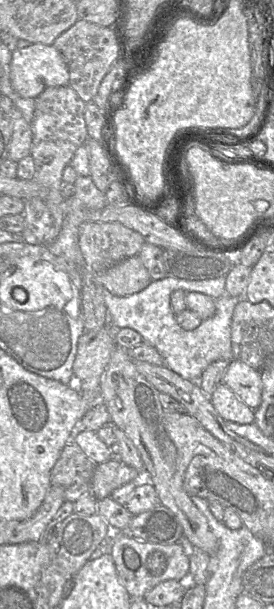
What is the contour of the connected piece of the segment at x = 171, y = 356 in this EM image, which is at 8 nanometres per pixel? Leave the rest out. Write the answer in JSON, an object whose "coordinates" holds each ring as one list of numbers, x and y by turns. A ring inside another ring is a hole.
{"coordinates":[[166,277,152,281,144,290,130,296,118,297,101,287,104,304,108,312,108,323,115,329,131,328,137,331,143,342,153,346,164,360,164,365,182,378,197,382,204,370,218,360,232,361,231,322,235,306,240,298,225,295,226,277,212,280,189,281],[176,290,199,292,215,299,215,313,192,331,183,330,177,323,170,304,171,294]]}

